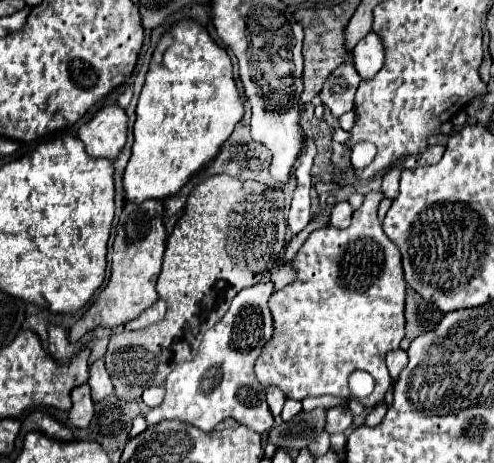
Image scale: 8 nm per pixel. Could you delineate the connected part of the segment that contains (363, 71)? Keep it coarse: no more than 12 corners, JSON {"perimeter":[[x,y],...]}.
{"perimeter":[[371,32],[353,48],[361,80],[381,70],[385,52]]}

